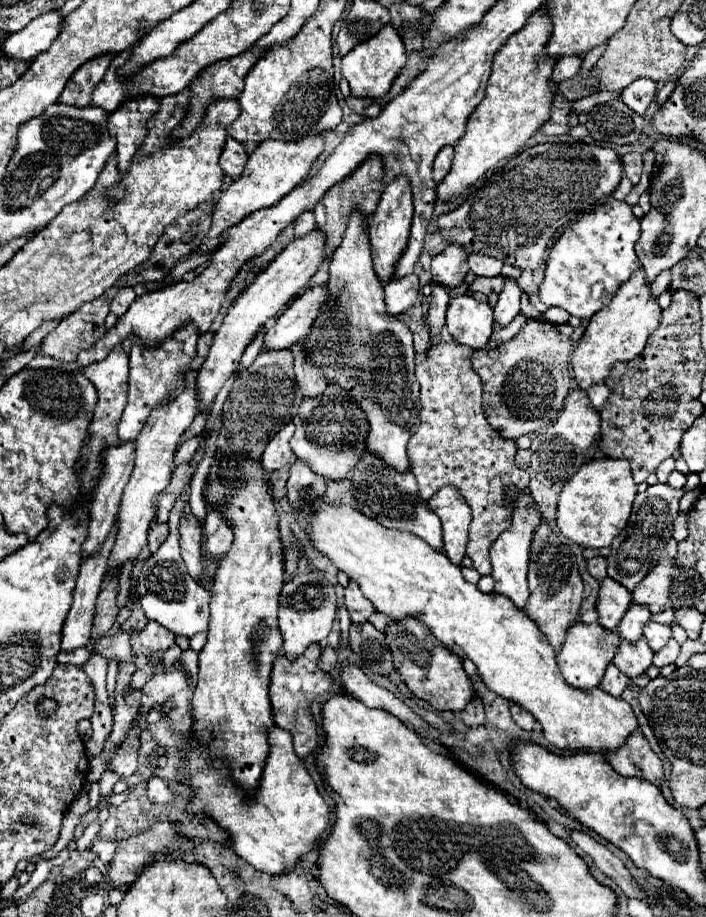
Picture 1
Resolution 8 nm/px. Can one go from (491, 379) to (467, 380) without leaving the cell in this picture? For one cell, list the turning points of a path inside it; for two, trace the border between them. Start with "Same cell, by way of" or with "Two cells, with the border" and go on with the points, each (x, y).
Two cells, with the border (473, 350), (470, 363), (482, 384), (484, 415), (488, 423), (504, 439), (516, 440)

